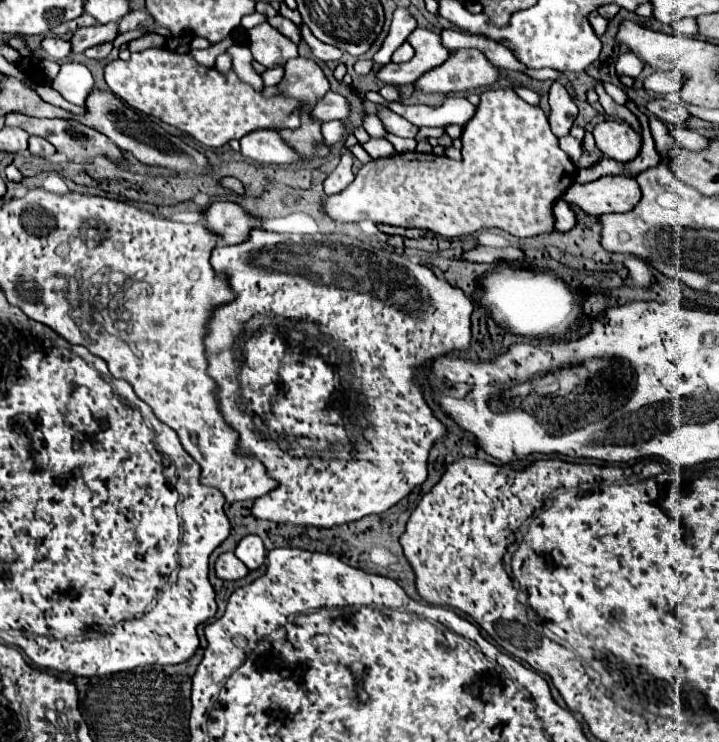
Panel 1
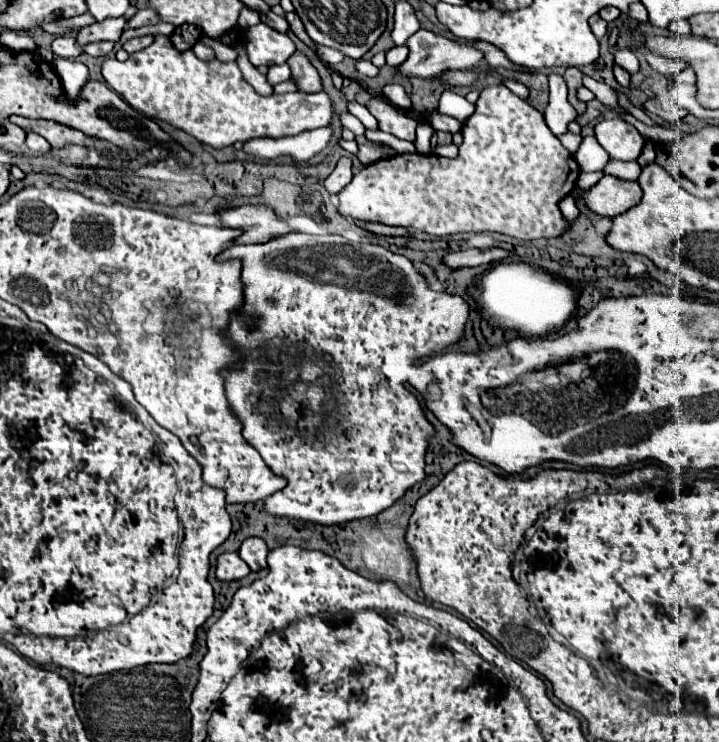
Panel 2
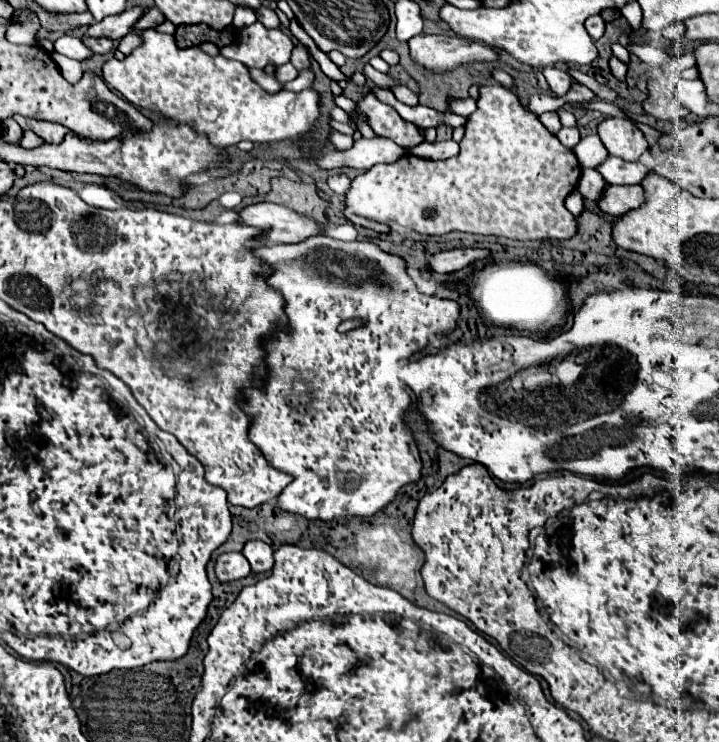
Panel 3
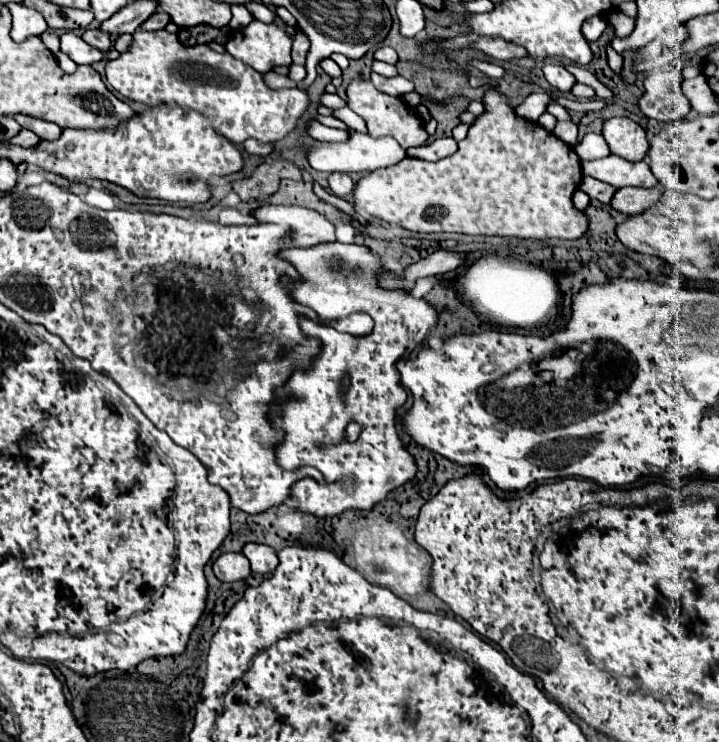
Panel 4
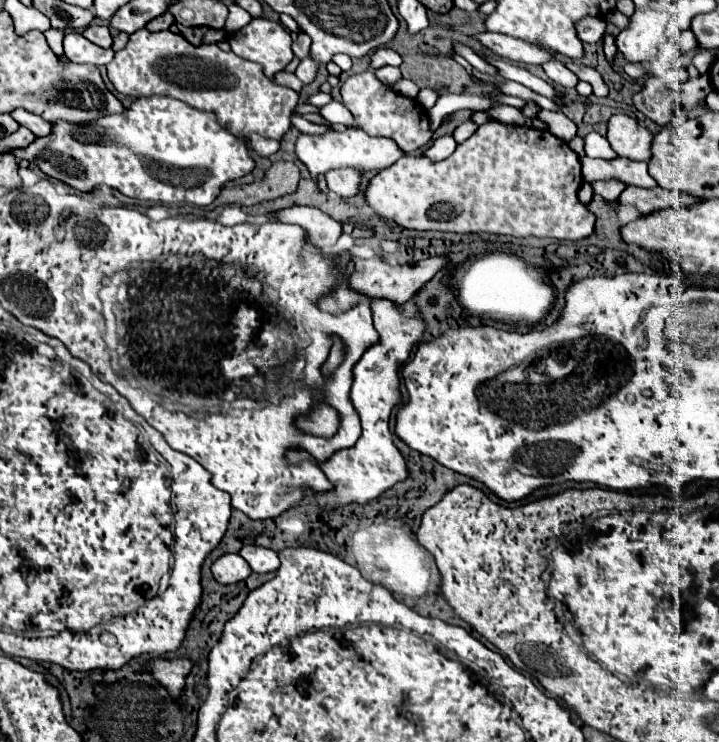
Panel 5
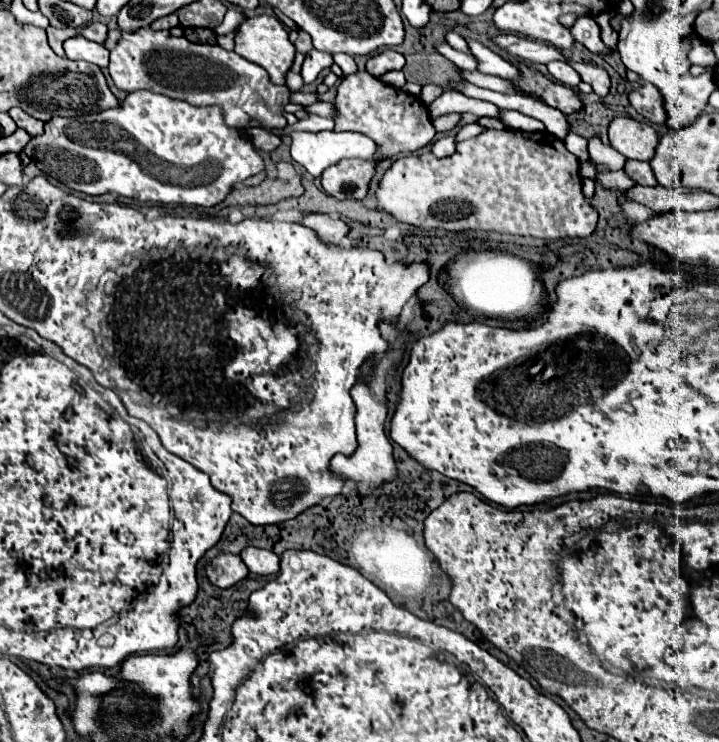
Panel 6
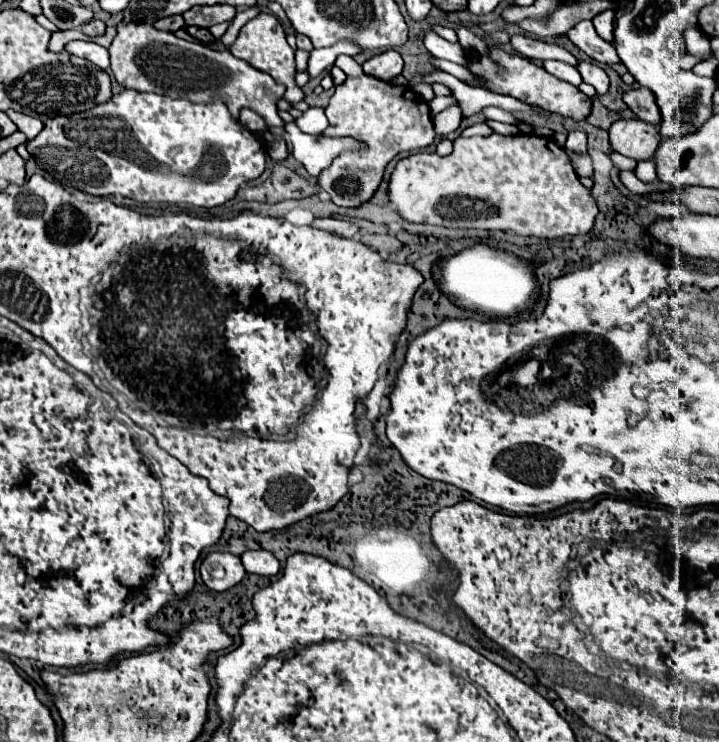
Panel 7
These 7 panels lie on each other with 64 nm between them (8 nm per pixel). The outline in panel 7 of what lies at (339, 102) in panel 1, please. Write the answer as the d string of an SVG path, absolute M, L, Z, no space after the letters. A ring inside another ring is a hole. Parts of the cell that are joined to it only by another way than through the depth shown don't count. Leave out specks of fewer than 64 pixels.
M118 22L118 34L110 44L112 74L124 88L156 92L170 98L186 98L190 102L224 100L232 116L238 118L240 108L258 112L268 128L280 128L284 122L278 116L276 102L284 96L284 86L276 84L268 74L240 62L228 50L218 52L200 44L176 38L172 32L156 30L152 24Z

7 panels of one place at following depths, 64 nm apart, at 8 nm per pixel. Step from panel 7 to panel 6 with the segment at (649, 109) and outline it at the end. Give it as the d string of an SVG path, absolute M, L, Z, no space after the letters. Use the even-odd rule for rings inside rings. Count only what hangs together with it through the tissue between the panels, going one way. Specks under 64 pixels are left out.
M642 84L638 90L628 94L628 102L634 106L638 114L642 114L652 124L664 124L664 100L660 100L660 92L652 88L652 84Z

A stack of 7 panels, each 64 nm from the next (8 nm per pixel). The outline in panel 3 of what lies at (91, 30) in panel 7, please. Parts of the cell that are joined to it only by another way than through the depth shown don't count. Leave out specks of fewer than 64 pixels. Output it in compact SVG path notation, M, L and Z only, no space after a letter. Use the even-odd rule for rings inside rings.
M82 36L82 42L94 52L94 54L106 54L112 50L112 40L110 38L92 38L92 36Z

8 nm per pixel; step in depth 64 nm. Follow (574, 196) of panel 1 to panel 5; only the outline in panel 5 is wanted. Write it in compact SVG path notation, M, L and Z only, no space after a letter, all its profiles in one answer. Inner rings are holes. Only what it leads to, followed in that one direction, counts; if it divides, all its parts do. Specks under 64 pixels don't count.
M628 186L620 194L620 204L634 204L640 208L642 214L652 214L656 210L664 208L688 208L698 204L702 198L686 194L686 192L672 192L664 188L638 188L638 186Z

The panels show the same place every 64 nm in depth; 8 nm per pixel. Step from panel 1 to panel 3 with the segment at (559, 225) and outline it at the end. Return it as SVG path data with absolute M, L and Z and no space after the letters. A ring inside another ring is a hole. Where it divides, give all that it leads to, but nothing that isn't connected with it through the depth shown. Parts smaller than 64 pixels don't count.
M574 190L568 198L566 198L566 208L574 214L574 216L580 216L582 210L584 210L584 198L578 190Z

